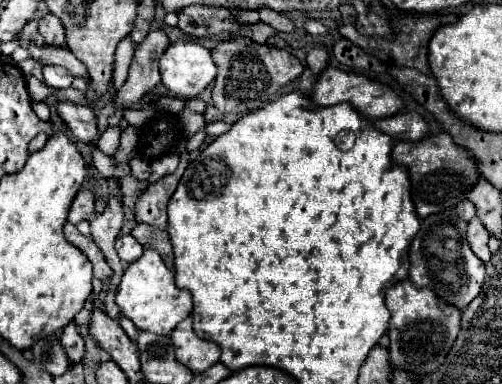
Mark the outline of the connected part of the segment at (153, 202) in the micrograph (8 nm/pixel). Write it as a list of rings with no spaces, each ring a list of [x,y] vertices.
[[[187,154],[181,156],[181,164],[179,168],[157,180],[155,184],[151,184],[137,200],[135,204],[135,220],[137,222],[145,222],[145,224],[153,224],[153,226],[159,226],[159,228],[167,228],[167,202],[171,198],[171,194],[175,192],[183,172],[185,172],[185,166],[187,166]]]

